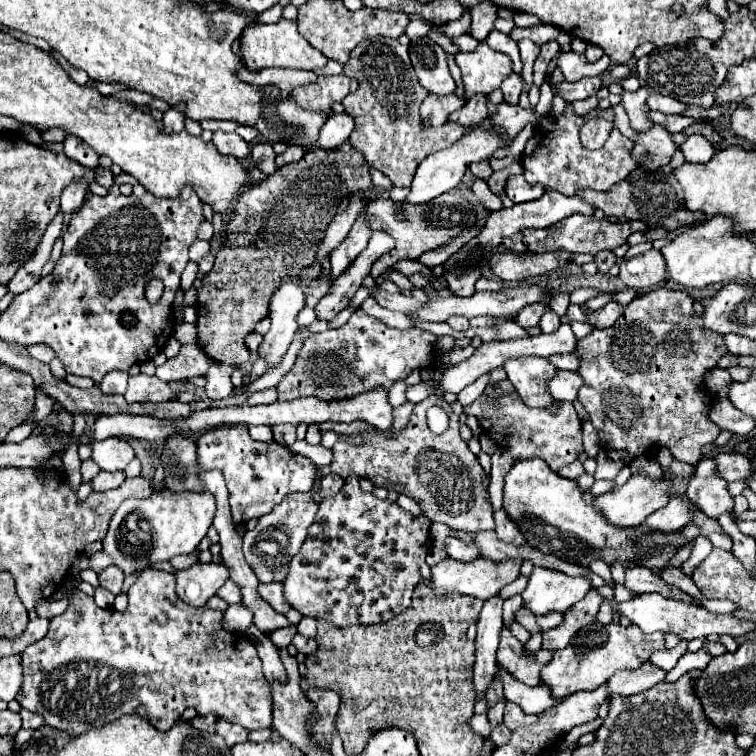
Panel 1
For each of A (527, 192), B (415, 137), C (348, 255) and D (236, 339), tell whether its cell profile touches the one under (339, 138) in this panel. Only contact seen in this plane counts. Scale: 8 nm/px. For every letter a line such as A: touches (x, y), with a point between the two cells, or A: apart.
A: apart
B: touches (353, 126)
C: apart
D: touches (332, 149)

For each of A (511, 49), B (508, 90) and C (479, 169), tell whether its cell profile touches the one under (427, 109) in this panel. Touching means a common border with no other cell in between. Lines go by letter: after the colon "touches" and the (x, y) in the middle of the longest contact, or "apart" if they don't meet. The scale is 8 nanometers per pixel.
A: apart
B: apart
C: apart

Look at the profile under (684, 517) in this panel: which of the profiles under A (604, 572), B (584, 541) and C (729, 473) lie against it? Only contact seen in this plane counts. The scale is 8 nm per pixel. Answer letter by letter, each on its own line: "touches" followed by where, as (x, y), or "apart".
A: apart
B: touches (658, 531)
C: apart

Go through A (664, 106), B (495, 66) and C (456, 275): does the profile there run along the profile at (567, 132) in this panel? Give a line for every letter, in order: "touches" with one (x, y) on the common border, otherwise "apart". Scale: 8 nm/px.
A: apart
B: apart
C: touches (560, 192)

